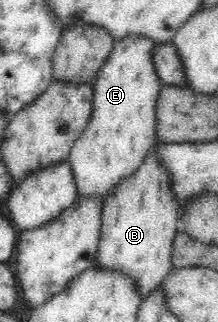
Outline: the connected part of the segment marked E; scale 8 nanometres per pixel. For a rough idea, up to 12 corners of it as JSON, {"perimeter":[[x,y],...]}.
{"perimeter":[[130,36],[93,83],[69,153],[78,199],[108,197],[157,143],[158,43]]}

